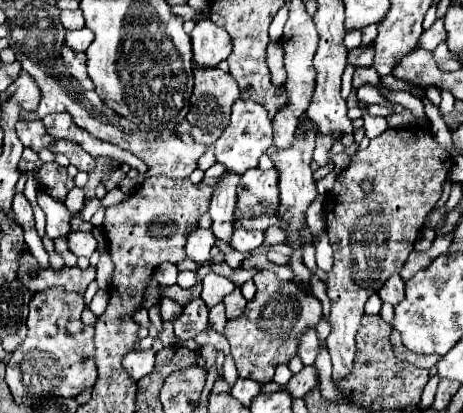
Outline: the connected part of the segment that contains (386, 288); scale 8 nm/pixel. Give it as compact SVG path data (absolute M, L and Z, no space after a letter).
M398 273L392 275L392 277L388 277L386 283L382 285L382 289L378 291L378 295L380 295L380 299L384 303L390 303L390 305L400 303L402 295L404 295L404 281L402 281L402 277Z

